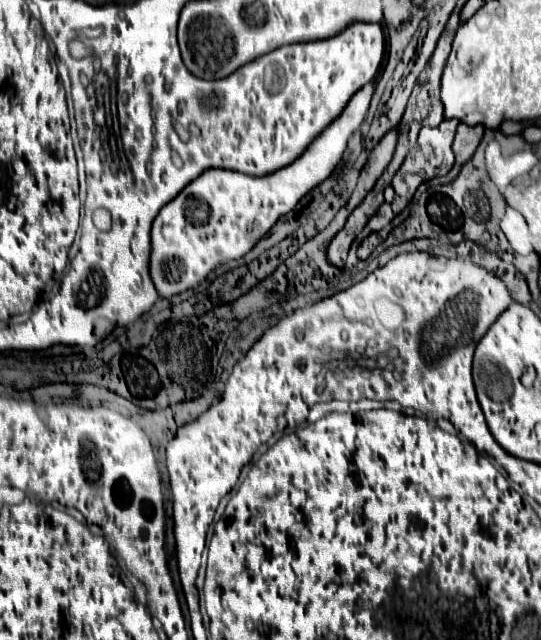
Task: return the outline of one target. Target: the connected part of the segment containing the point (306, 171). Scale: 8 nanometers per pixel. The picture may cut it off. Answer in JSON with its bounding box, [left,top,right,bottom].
[150,83,374,297]

